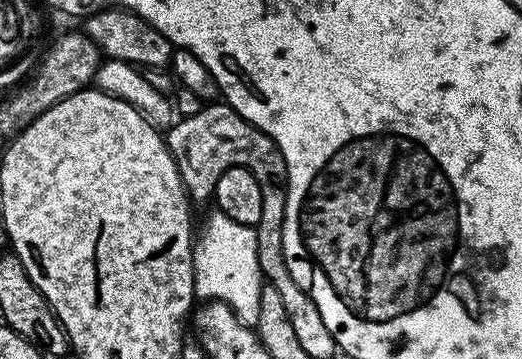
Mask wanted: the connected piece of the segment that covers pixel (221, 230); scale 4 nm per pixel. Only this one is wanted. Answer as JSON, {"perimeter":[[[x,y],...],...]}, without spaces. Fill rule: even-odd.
{"perimeter":[[[214,211],[194,247],[194,295],[207,301],[222,301],[232,307],[245,325],[257,326],[260,319],[260,291],[264,278],[258,262],[258,235],[251,226],[236,223],[228,215]]]}

